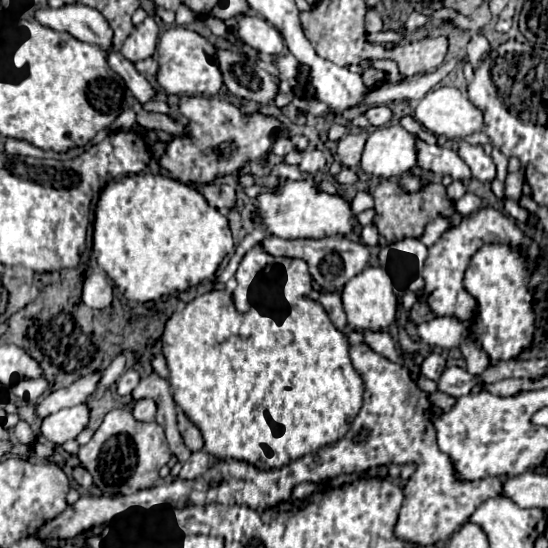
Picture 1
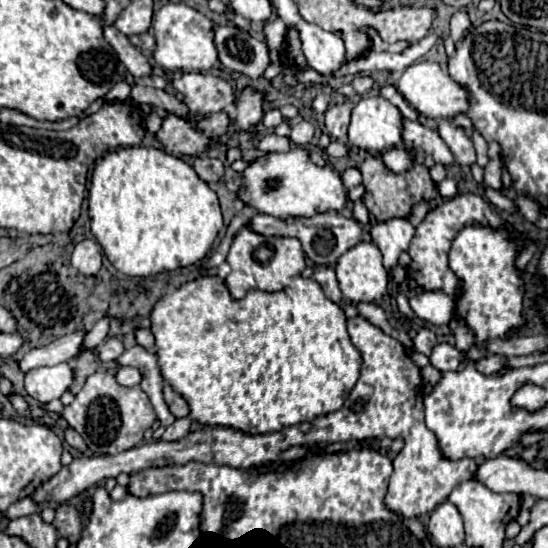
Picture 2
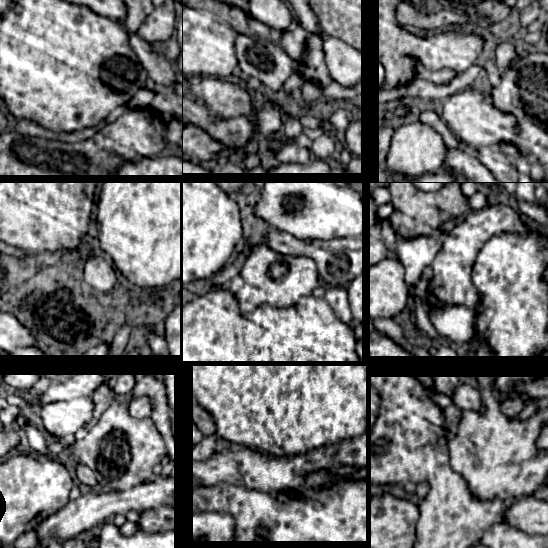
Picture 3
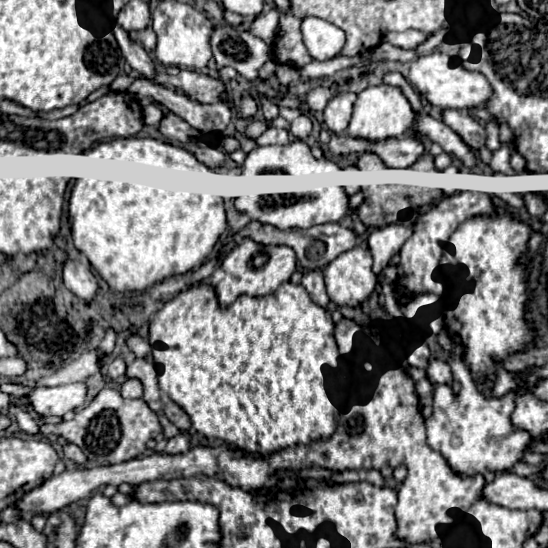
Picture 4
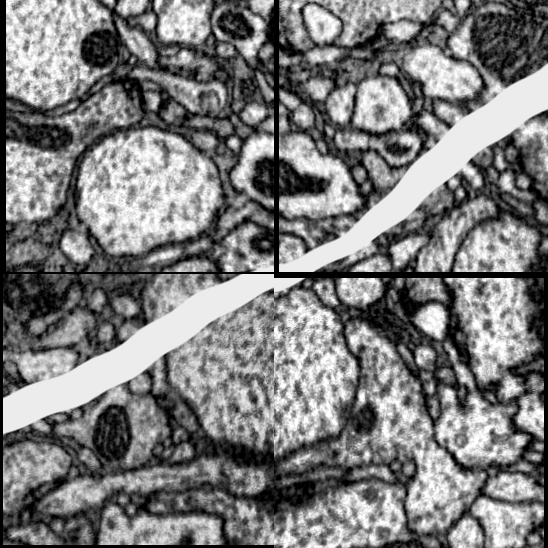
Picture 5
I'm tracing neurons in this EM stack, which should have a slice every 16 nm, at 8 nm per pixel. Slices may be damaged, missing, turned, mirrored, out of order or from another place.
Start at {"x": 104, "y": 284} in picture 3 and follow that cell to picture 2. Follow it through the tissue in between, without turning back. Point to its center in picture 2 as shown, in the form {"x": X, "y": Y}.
{"x": 86, "y": 256}

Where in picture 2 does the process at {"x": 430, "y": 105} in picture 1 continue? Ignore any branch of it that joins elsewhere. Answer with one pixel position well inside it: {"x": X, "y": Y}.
{"x": 424, "y": 85}

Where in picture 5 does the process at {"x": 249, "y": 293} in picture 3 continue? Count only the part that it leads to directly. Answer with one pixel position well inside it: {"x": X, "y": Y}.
{"x": 255, "y": 250}

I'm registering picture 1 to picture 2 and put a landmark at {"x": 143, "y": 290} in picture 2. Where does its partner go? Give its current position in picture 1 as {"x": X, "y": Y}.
{"x": 155, "y": 313}

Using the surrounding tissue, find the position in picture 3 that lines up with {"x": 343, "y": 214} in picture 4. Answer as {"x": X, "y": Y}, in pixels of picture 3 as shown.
{"x": 374, "y": 224}

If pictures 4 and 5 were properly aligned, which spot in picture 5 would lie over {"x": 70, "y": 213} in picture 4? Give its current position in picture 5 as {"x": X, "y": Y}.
{"x": 77, "y": 188}

